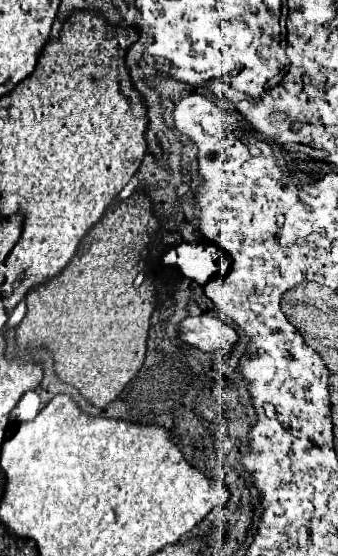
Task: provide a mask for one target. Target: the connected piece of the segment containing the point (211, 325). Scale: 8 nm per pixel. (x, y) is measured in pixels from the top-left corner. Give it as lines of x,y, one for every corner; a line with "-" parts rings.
190,316
180,324
180,340
204,350
228,356
238,344
238,332
214,316

